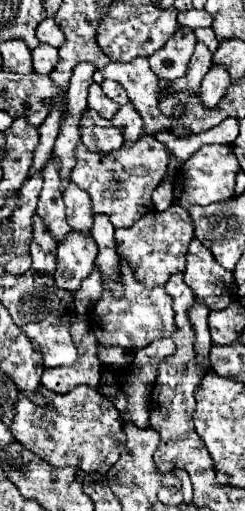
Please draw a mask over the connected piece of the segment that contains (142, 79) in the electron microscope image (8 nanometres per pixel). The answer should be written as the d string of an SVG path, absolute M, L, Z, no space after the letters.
M136 58L128 64L110 62L102 68L104 78L116 80L128 92L130 102L144 120L144 130L154 136L158 132L170 132L170 118L164 116L158 108L158 76L150 70L146 58Z

